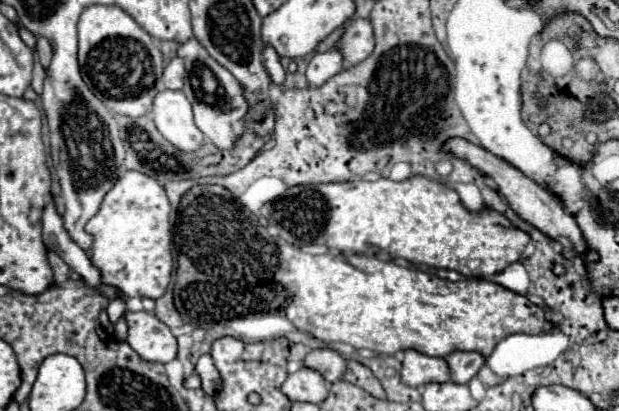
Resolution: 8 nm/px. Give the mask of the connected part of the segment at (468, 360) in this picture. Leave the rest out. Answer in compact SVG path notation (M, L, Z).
M455 351L455 353L447 355L445 361L447 361L449 371L451 371L451 381L459 383L459 385L465 385L477 375L481 365L485 363L485 357L481 353Z

